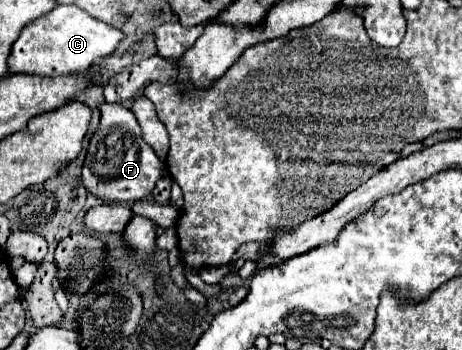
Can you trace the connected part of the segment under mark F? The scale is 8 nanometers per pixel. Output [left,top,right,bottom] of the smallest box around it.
[82,105,166,203]

